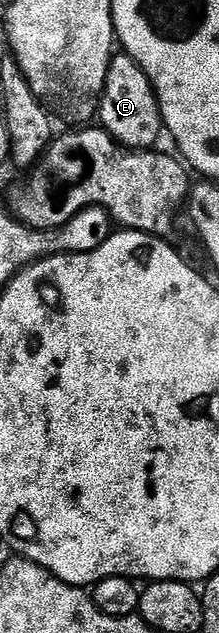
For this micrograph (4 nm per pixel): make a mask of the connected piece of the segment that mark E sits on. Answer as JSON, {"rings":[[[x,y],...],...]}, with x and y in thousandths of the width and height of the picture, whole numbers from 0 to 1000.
{"rings":[[[539,82],[489,106],[489,131],[461,145],[452,161],[457,202],[484,204],[534,226],[594,239],[680,239],[731,216],[744,216],[735,171],[699,134],[662,122],[662,114],[580,88]]]}

